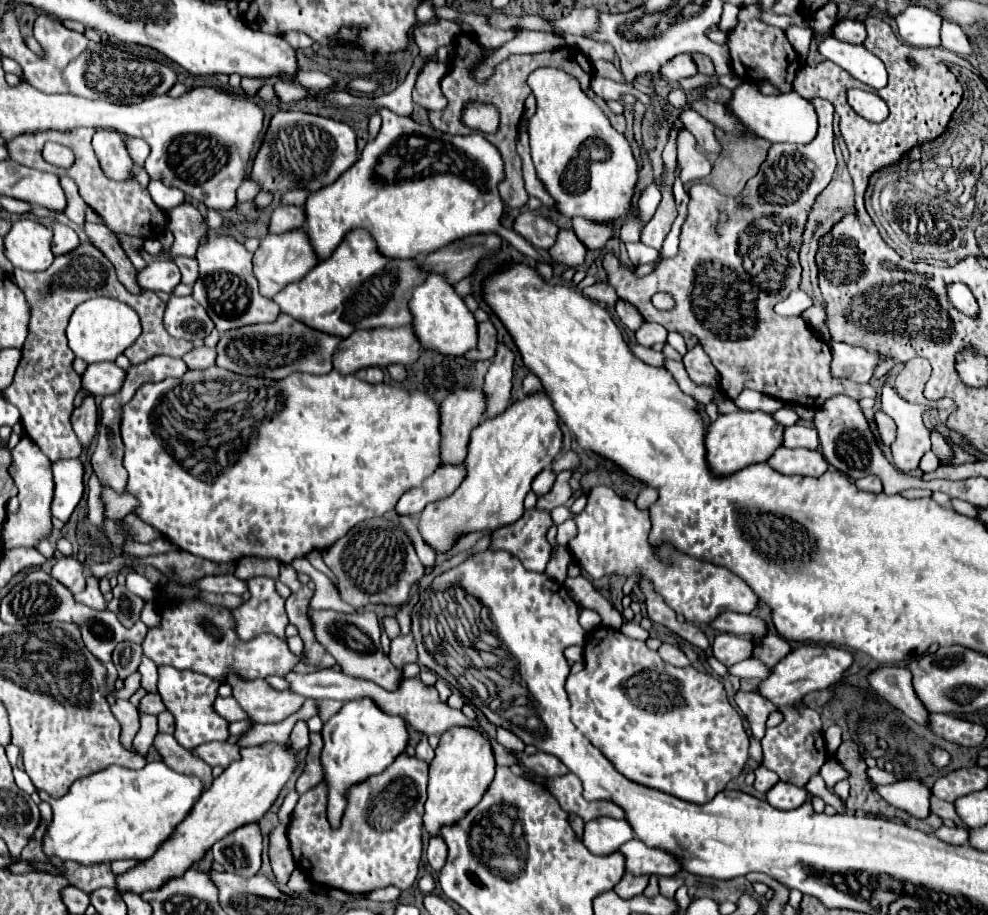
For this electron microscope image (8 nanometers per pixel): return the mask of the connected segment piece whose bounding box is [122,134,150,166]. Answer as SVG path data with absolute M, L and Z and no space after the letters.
M122 134L122 138L126 138L128 150L134 156L134 162L138 162L138 166L142 166L144 160L148 158L148 154L150 154L148 144L144 140L140 140L140 138L130 138L130 136L124 136L124 134Z

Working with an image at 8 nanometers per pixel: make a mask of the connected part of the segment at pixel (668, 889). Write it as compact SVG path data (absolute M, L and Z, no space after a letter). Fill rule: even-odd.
M679 877L659 878L659 891L663 896L672 899L676 891L684 885L684 880Z

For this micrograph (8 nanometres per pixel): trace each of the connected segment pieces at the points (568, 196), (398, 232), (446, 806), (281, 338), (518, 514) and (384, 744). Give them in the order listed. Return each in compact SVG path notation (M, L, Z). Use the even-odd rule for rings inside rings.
M538 68L528 76L528 86L538 100L538 110L528 120L532 160L538 180L542 180L548 194L552 194L556 200L556 210L568 218L584 216L586 220L616 222L618 218L628 216L638 182L638 162L628 140L624 140L624 136L612 128L602 110L580 90L574 76L556 68Z
M380 108L378 114L382 116L382 130L376 140L364 146L358 162L348 168L334 184L310 194L304 204L304 232L308 232L312 250L316 252L316 256L320 256L320 260L328 258L350 230L362 228L376 240L378 252L394 260L412 260L436 252L452 240L493 232L528 258L550 262L546 254L540 254L519 234L500 224L502 198L496 186L502 180L502 158L500 152L484 138L484 134L472 132L468 136L450 136L430 126L418 124L412 118L398 116L388 108Z
M450 728L440 736L436 756L430 762L428 800L424 806L424 828L430 836L440 836L440 828L462 820L474 808L494 778L494 754L490 742L472 728Z
M280 314L274 322L250 324L244 328L222 332L220 342L216 346L216 352L218 352L216 366L236 374L244 374L244 376L264 376L274 380L282 380L292 372L326 374L332 370L330 358L338 342L340 338L336 336L328 336L304 324L300 326L298 320Z
M540 392L526 396L522 402L512 402L500 416L474 428L464 460L464 480L448 498L428 504L420 514L418 530L424 542L434 552L446 554L470 532L492 532L520 520L524 514L522 502L534 476L548 468L562 448L562 432L556 420L550 398Z
M368 698L352 700L342 706L338 714L334 714L322 728L322 752L320 764L324 772L324 782L328 786L328 822L332 826L340 824L344 816L344 808L348 804L348 788L352 784L364 782L372 774L380 774L386 770L398 754L404 752L408 742L406 722L398 716L388 716Z

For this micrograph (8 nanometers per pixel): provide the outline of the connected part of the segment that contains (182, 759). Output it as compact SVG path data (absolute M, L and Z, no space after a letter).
M158 732L153 742L163 761L174 771L192 776L200 776L204 790L212 784L210 766L204 764L204 760L198 760L192 756L190 750L186 750L178 744L172 734Z

